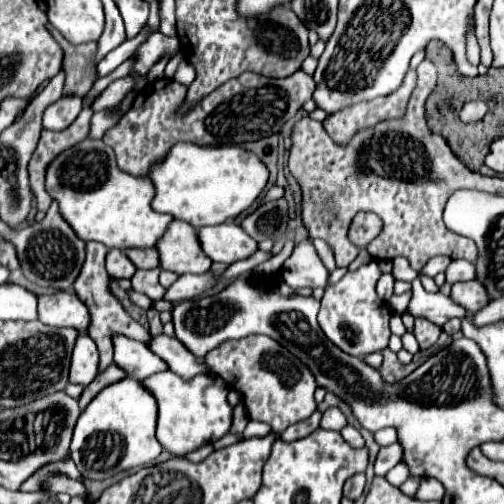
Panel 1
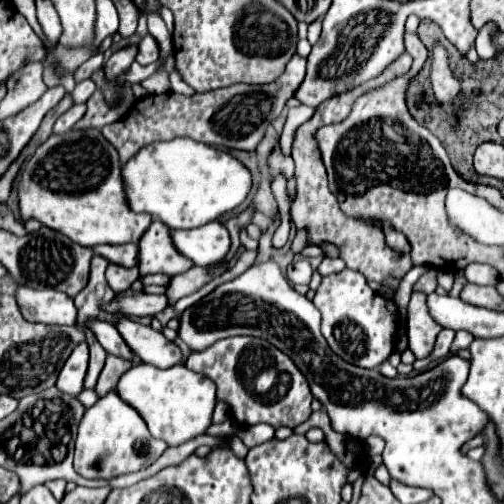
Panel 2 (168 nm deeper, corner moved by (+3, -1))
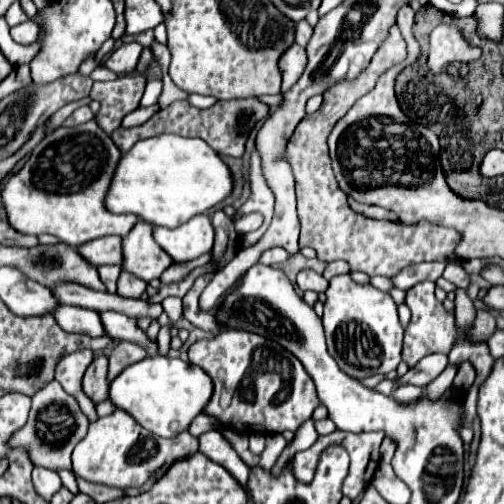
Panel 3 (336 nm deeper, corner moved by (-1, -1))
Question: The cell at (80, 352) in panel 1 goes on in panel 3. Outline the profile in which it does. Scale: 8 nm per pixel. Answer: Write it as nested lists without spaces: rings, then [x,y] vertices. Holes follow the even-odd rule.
[[[89,349],[69,353],[69,355],[63,357],[63,361],[57,363],[57,367],[55,367],[55,379],[63,385],[63,389],[67,393],[71,393],[79,401],[81,411],[93,423],[97,419],[95,405],[91,405],[91,401],[87,401],[87,395],[83,393],[83,387],[81,387],[83,373],[91,365],[91,361],[93,361],[93,353]]]

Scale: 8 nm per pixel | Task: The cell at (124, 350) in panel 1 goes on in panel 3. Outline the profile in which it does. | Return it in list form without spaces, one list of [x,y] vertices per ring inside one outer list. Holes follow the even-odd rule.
[[[59,305],[51,313],[57,321],[57,325],[67,331],[67,333],[83,333],[89,337],[101,337],[103,325],[99,321],[99,313],[83,307],[73,307],[73,305]]]

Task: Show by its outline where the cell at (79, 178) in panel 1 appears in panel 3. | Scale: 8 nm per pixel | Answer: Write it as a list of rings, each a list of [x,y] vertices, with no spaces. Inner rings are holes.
[[[95,119],[71,129],[59,127],[55,133],[49,133],[31,151],[25,165],[1,187],[1,201],[9,225],[23,235],[55,235],[71,247],[79,247],[103,235],[123,237],[123,233],[135,225],[137,217],[115,215],[103,205],[119,157],[119,147],[95,125]]]

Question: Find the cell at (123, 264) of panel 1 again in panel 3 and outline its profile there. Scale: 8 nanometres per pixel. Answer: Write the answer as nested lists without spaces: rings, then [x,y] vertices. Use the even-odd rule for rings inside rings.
[[[121,271],[119,281],[117,281],[117,293],[119,293],[121,297],[139,299],[139,297],[145,293],[145,287],[147,287],[145,281],[133,277],[133,275],[127,273],[127,271]]]

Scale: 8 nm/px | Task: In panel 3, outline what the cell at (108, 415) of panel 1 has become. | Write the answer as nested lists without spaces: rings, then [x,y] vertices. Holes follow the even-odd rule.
[[[115,409],[113,415],[99,417],[89,425],[87,437],[73,451],[73,471],[87,481],[103,483],[109,487],[141,487],[149,479],[149,475],[163,463],[171,465],[177,459],[191,457],[197,453],[197,449],[199,441],[189,431],[185,431],[183,435],[175,435],[173,439],[163,439],[143,429],[137,421],[133,421],[129,413]]]

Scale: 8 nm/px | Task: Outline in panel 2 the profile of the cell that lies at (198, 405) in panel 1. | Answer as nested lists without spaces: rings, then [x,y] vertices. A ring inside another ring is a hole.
[[[147,363],[133,365],[119,381],[117,393],[143,415],[151,435],[165,441],[169,447],[177,447],[203,435],[211,427],[213,409],[217,403],[215,383],[209,377],[187,369],[185,365],[175,365],[171,369],[159,369]]]

